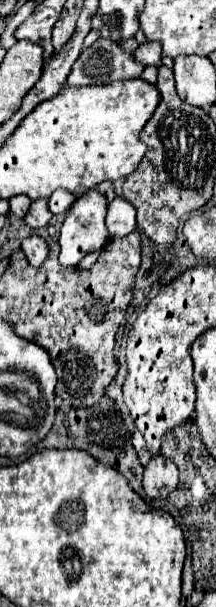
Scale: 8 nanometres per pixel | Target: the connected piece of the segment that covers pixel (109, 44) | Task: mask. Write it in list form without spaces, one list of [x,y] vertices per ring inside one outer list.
[[[98,38],[74,62],[66,84],[68,86],[110,84],[116,80],[138,78],[142,74],[142,70],[144,70],[144,66],[138,64],[132,58],[132,54],[124,52],[116,42]]]

